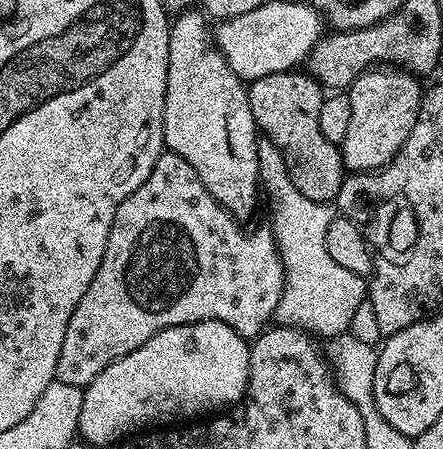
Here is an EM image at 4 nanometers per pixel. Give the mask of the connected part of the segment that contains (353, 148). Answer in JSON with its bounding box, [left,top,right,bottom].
[340,69,423,173]

